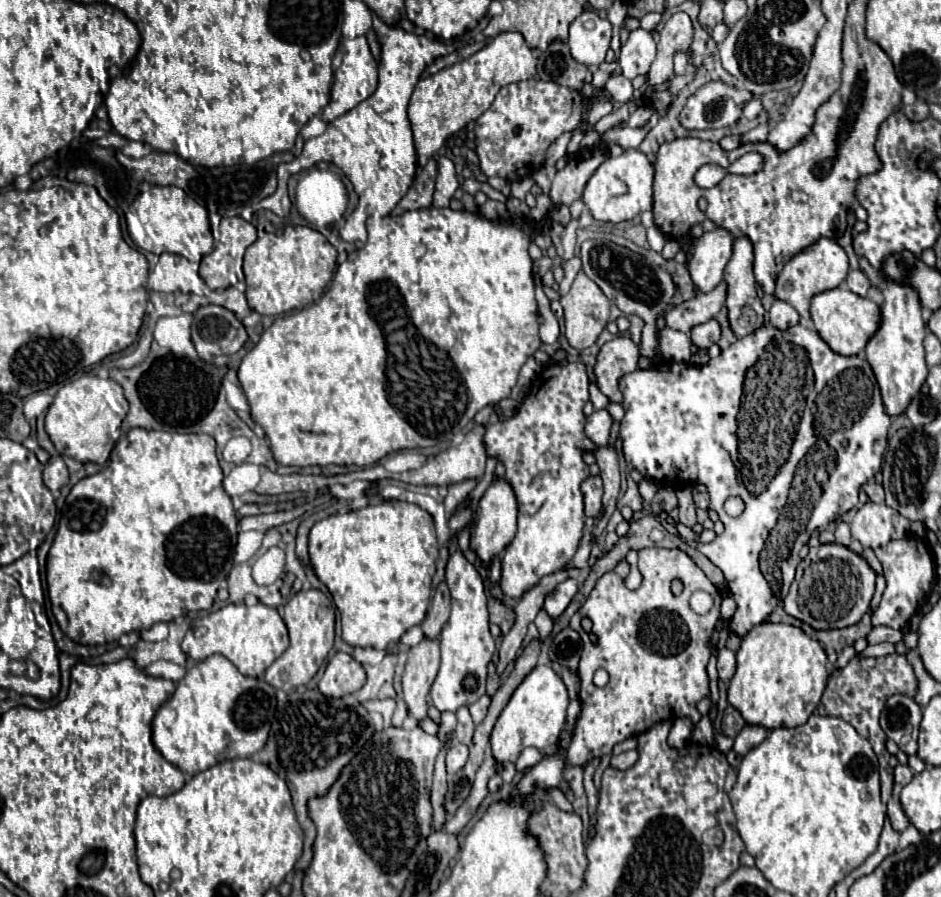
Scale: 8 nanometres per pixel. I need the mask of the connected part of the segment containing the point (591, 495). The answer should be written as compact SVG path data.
M590 476L586 482L582 482L582 494L584 494L586 516L598 516L598 512L602 510L602 480L600 480L600 476Z

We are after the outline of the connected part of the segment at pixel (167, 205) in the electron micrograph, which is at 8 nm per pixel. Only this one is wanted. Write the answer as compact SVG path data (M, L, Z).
M150 186L140 192L126 212L126 226L132 242L146 252L172 252L188 258L190 262L200 262L202 256L212 252L214 240L206 208L176 186Z

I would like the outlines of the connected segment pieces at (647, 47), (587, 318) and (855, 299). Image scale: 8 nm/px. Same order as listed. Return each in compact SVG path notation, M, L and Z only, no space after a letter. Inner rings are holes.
M638 28L630 32L630 38L620 50L618 62L622 68L622 74L628 80L634 80L636 76L644 76L650 70L652 60L656 58L656 42L650 32Z
M578 272L570 292L560 298L566 320L566 338L570 346L590 348L606 328L610 300L584 272Z
M838 286L838 288L824 290L824 292L812 296L812 300L810 300L810 318L812 318L814 328L820 334L820 338L834 352L838 352L842 356L852 356L852 354L860 354L864 350L866 342L870 340L870 336L878 328L880 306L874 304L872 300L868 300L868 298L862 298L854 292L850 292L844 286Z

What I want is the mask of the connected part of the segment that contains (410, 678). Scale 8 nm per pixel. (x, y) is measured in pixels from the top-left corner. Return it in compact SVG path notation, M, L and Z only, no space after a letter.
M424 638L418 646L410 648L406 670L402 674L402 690L408 714L422 722L428 718L428 694L440 666L440 646Z

